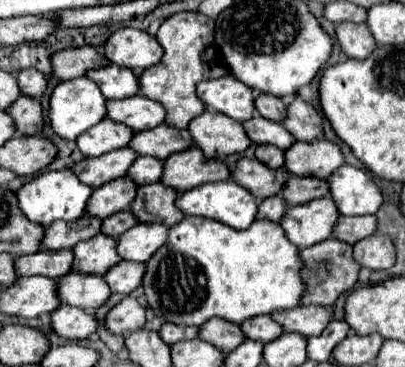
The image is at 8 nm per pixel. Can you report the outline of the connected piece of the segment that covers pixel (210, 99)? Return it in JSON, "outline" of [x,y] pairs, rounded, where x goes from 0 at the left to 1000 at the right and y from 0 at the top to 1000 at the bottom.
{"outline":[[[575,204],[496,221],[486,232],[486,259],[516,297],[556,308],[595,335],[630,313],[630,248],[590,215],[575,215]]]}

